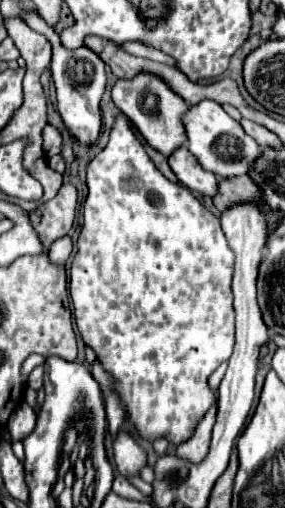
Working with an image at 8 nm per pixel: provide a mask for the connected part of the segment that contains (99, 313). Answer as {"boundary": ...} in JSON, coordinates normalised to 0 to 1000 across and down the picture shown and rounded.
{"boundary":[[[418,224],[404,236],[404,248],[389,256],[382,283],[368,287],[361,299],[347,299],[312,331],[305,331],[305,366],[312,366],[312,386],[291,402],[291,449],[270,472],[270,496],[249,516],[249,543],[242,543],[242,579],[256,591],[256,622],[263,638],[277,650],[277,661],[305,685],[319,685],[354,713],[361,728],[396,744],[396,768],[411,772],[432,811],[439,811],[439,831],[453,831],[474,843],[474,854],[502,866],[544,870],[551,862],[586,862],[593,874],[628,878],[656,870],[677,850],[691,831],[719,819],[719,811],[754,799],[761,776],[754,768],[733,764],[726,748],[733,740],[761,728],[761,720],[789,709],[804,709],[825,677],[825,610],[818,610],[818,583],[811,583],[811,543],[818,543],[818,516],[825,504],[811,488],[796,484],[789,461],[775,453],[768,429],[747,425],[684,386],[670,374],[656,374],[635,362],[593,358],[530,319],[516,307],[502,283],[474,272],[453,236]]]}

